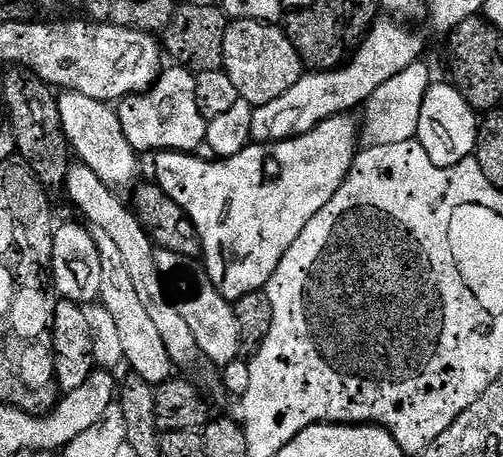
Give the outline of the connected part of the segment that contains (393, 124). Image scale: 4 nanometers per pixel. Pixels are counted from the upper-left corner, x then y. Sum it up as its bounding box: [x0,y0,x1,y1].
[360,61,432,146]

